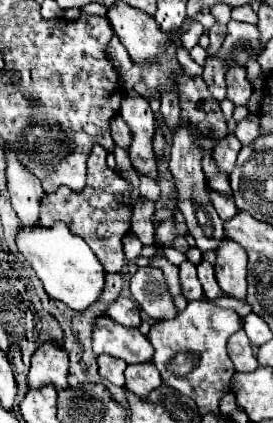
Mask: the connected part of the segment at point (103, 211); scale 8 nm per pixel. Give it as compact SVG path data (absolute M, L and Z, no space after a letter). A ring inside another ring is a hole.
M93 145L89 161L87 161L87 185L81 193L73 193L71 189L57 189L41 199L41 217L39 225L53 225L57 219L65 221L73 233L81 235L91 251L101 261L107 273L119 273L125 267L125 253L123 253L123 237L131 229L131 191L133 185L121 177L115 169L107 167L105 163L107 151L101 145ZM121 195L121 201L119 197Z

